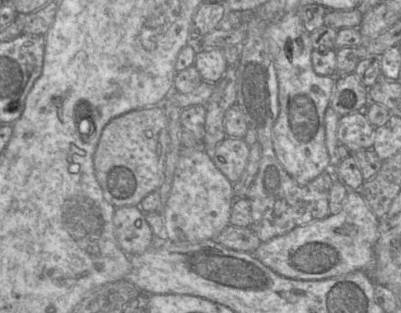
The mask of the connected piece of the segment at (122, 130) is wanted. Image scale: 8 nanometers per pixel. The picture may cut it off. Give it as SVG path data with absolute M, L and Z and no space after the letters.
M162 105L133 110L112 119L103 129L94 154L95 175L106 200L115 208L139 206L145 196L157 191L164 180L169 142L168 119Z

